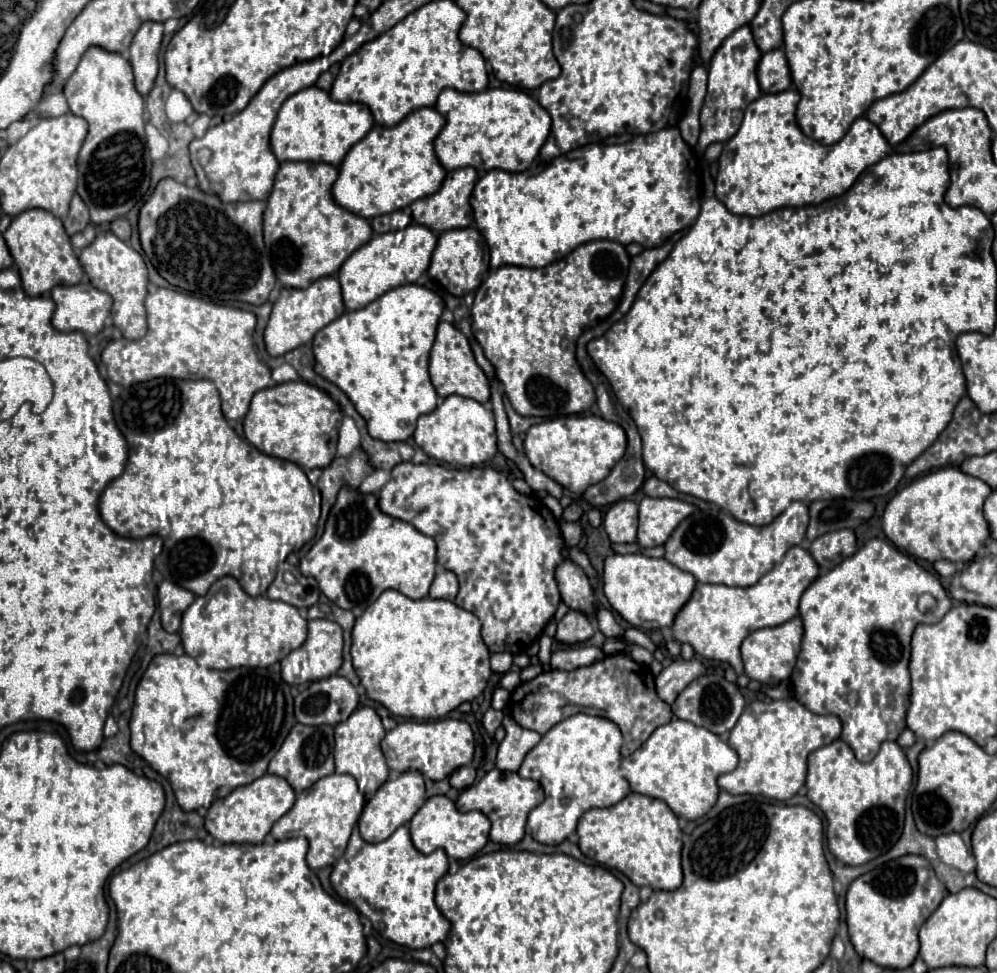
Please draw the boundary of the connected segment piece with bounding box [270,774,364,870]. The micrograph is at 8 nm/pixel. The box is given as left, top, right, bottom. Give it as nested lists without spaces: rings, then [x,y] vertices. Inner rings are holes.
[[[348,774],[324,776],[312,788],[308,788],[308,792],[298,794],[296,804],[292,806],[292,810],[286,812],[272,826],[270,834],[276,840],[304,836],[310,844],[306,862],[312,870],[320,870],[320,868],[332,866],[344,854],[344,848],[350,840],[352,828],[358,822],[358,816],[360,816],[362,808],[364,808],[364,796],[360,794],[358,784],[352,776],[348,776]]]

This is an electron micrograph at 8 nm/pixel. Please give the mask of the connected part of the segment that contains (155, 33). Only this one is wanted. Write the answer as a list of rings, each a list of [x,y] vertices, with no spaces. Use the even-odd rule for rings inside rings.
[[[144,22],[132,44],[130,44],[130,64],[134,68],[134,82],[140,94],[148,94],[154,86],[158,72],[158,50],[162,44],[162,22]]]

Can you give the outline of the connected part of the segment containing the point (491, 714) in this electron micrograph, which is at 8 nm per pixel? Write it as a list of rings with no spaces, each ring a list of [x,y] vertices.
[[[489,708],[484,714],[482,719],[482,725],[484,726],[487,734],[492,738],[494,737],[497,728],[501,726],[503,718],[503,711],[494,710],[493,708]]]

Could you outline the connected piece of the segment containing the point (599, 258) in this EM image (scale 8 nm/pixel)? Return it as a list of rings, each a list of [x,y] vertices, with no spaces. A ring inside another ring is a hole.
[[[592,240],[544,268],[500,266],[492,270],[476,290],[472,304],[472,334],[482,346],[484,356],[492,362],[508,400],[518,414],[562,418],[586,412],[596,402],[594,386],[576,364],[576,340],[584,328],[598,324],[616,308],[628,266],[630,256],[622,244],[612,240]]]

